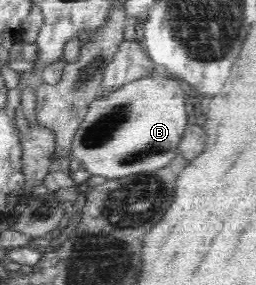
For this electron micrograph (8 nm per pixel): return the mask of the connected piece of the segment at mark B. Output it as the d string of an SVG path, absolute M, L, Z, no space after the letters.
M147 74L102 93L90 104L77 131L71 158L80 160L82 169L90 172L95 180L164 169L181 154L179 146L189 126L185 101L187 93L182 82L162 74Z

